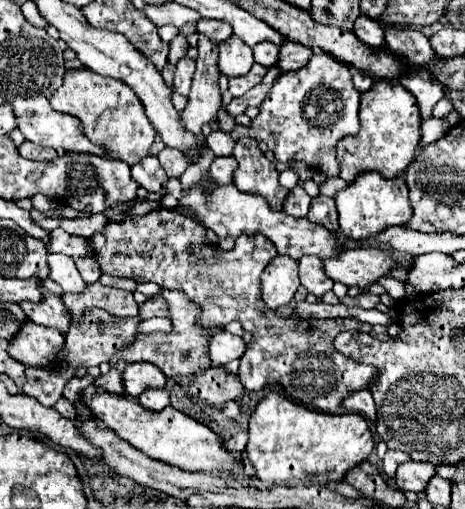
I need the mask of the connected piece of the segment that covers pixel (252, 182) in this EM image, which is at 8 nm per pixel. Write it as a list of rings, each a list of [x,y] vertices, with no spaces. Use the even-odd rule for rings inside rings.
[[[242,137],[234,147],[234,157],[238,161],[238,169],[234,171],[234,185],[240,191],[264,197],[270,209],[280,211],[288,189],[278,183],[278,171],[274,163],[268,161],[266,155],[258,149],[258,141]]]

